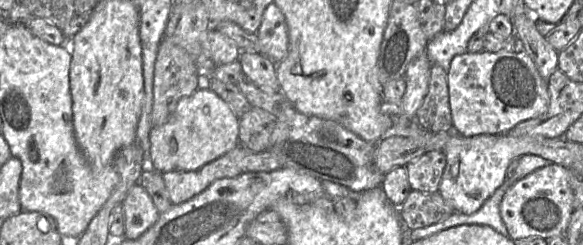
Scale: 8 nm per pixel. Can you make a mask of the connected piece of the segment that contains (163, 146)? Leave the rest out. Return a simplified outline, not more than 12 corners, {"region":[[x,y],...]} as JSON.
{"region":[[211,89],[149,133],[150,167],[195,171],[238,145],[239,118]]}

